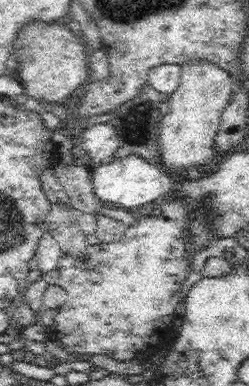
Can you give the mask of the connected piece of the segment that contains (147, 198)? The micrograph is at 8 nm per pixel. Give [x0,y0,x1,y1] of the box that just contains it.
[91,154,178,209]

